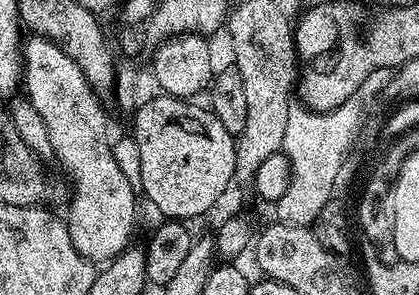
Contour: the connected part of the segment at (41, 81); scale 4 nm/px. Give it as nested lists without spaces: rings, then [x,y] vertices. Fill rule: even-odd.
[[[28,36],[21,46],[21,56],[23,58],[23,71],[25,74],[25,89],[27,85],[26,96],[33,103],[33,107],[37,107],[38,113],[41,114],[41,119],[45,119],[45,128],[49,131],[49,143],[53,143],[53,151],[55,152],[55,161],[58,164],[63,164],[65,172],[71,176],[71,210],[65,216],[65,224],[69,235],[73,239],[73,247],[77,247],[77,251],[81,256],[86,257],[92,263],[106,263],[118,257],[124,249],[132,244],[131,232],[135,229],[135,193],[137,197],[136,186],[131,185],[129,179],[125,177],[121,167],[117,165],[114,159],[114,153],[111,150],[112,142],[107,139],[107,117],[103,114],[104,102],[96,97],[94,91],[89,87],[89,83],[85,79],[85,75],[77,63],[73,63],[73,59],[69,59],[69,55],[65,55],[65,51],[61,51],[61,47],[57,47],[52,41],[47,41],[44,37]]]

